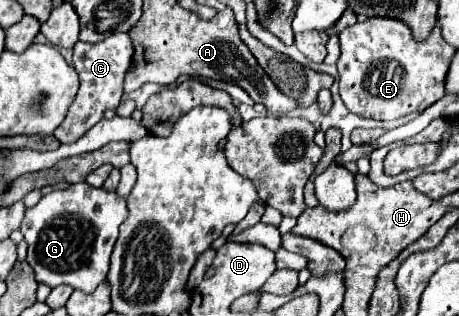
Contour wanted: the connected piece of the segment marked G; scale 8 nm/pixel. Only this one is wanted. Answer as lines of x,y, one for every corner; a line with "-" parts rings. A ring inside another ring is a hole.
87,182
45,194
37,206
25,212
25,220
19,228
29,244
27,262
35,270
37,282
51,288
69,284
81,292
93,292
107,280
111,250
125,218
125,198
117,198
115,192
105,192
103,188
93,188

